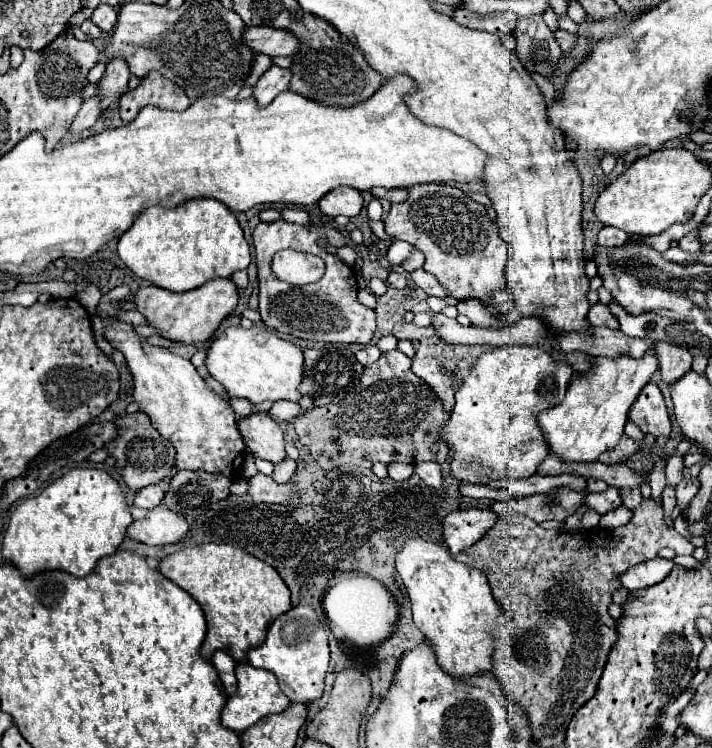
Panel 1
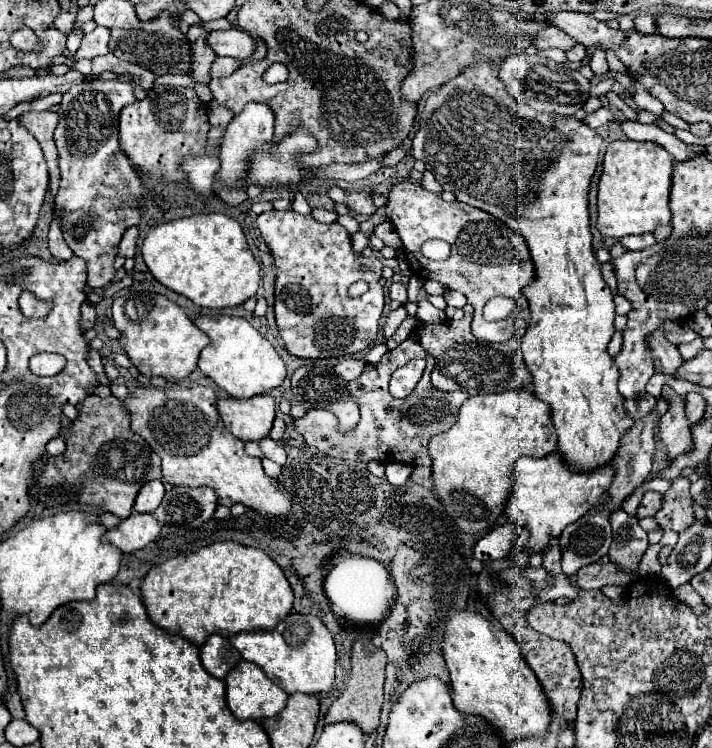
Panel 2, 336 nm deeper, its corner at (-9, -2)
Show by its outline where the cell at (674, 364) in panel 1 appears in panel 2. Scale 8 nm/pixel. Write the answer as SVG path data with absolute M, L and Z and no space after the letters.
M669 385L663 387L663 395L669 397L669 411L659 421L659 439L665 445L667 459L691 451L691 429L685 417L685 401Z

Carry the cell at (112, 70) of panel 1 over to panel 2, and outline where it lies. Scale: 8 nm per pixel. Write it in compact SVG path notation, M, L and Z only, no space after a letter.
M91 79L79 85L73 85L59 105L59 125L55 129L55 145L59 151L59 171L61 171L61 185L55 195L55 209L61 211L61 231L65 243L73 251L73 255L81 257L87 263L87 285L91 289L107 287L113 281L115 267L113 261L119 253L119 243L131 225L137 225L143 219L141 205L145 203L145 187L137 173L133 171L127 157L123 157L119 149L119 111L133 103L133 87L131 83L121 81L105 81L105 79Z

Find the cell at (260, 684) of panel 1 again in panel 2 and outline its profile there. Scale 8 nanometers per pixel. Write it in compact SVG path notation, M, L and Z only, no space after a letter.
M239 661L225 677L227 705L235 717L265 719L275 717L287 703L287 693L277 687L265 673L247 661Z

